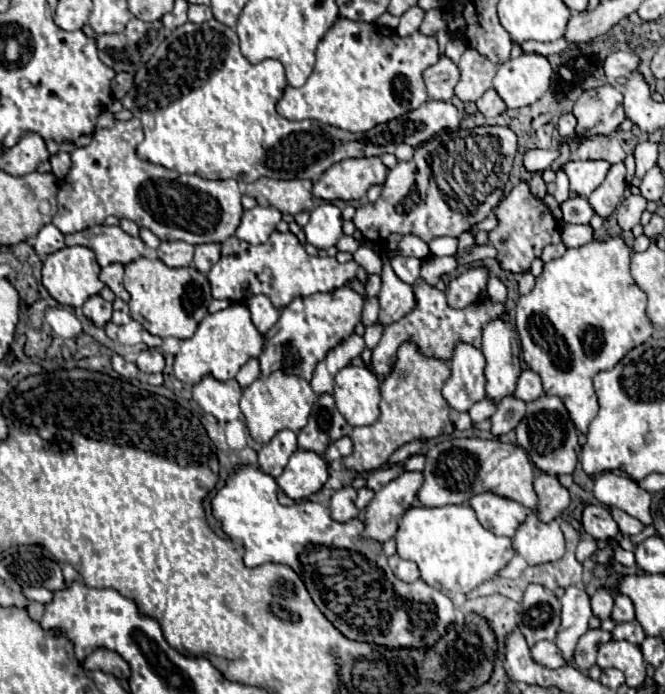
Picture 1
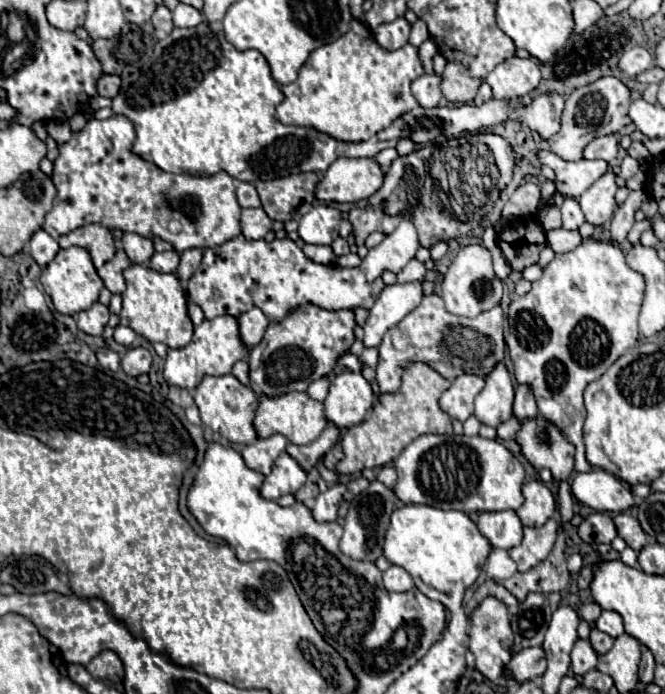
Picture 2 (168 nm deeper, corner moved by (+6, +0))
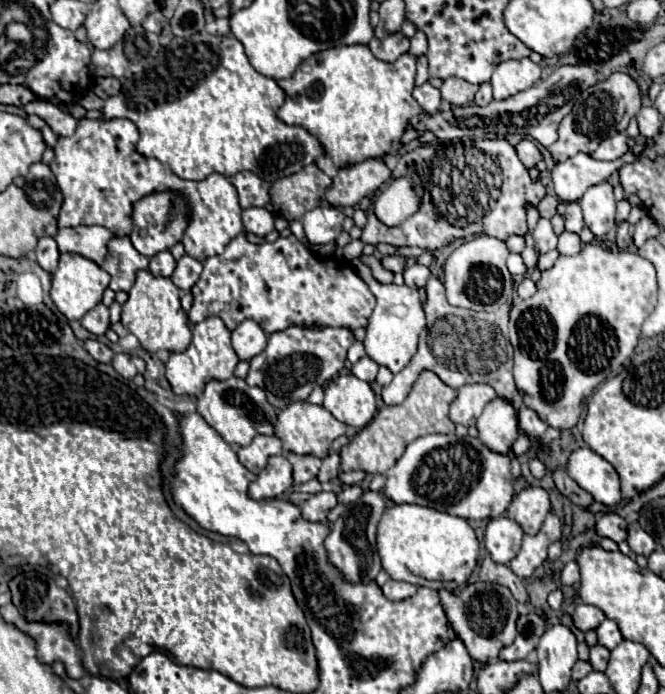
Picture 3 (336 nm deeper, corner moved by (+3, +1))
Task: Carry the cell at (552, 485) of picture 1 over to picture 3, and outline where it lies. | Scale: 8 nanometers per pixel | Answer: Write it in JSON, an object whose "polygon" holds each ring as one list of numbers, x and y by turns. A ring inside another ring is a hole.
{"polygon":[[528,486,514,496,510,508,506,510,508,518,518,522,526,534,536,534,544,524,546,514,550,512,550,496,540,486]]}

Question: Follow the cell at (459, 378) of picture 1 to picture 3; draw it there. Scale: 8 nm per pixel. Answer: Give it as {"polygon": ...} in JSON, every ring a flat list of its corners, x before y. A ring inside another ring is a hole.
{"polygon":[[466,384,458,388,458,396,450,404,450,420,454,424,474,426,484,406,496,396,494,388,488,384]]}

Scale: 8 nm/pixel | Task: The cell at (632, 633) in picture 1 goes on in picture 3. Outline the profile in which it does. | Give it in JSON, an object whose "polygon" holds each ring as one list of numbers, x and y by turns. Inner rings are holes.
{"polygon":[[594,644,590,648,590,662,594,666,594,670,600,670,604,672,606,670,606,664,608,664,608,656,610,656,610,650,600,646,600,644]]}

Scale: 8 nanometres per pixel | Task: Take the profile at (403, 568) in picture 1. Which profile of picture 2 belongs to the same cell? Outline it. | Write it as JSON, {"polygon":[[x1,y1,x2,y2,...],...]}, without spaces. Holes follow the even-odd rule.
{"polygon":[[389,567,385,573,383,573,383,585,387,591,393,591,393,593,405,593,409,589,413,589,413,579,411,575,401,569,401,567]]}

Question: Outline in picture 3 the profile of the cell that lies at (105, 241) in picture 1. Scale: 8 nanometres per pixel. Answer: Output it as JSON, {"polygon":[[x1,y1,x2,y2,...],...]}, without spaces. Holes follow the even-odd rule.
{"polygon":[[76,226,60,228,56,242,60,252,74,252,96,264,102,264,108,254,108,242,114,234,104,226]]}

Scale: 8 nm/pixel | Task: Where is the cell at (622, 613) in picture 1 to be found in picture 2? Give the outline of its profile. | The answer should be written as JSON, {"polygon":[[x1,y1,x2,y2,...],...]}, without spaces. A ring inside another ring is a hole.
{"polygon":[[603,611,601,617,597,619,595,627,597,627,599,631,611,635,611,637,621,637,621,635,625,633,625,631,623,631,623,619,621,619,621,615,615,613,615,611]]}

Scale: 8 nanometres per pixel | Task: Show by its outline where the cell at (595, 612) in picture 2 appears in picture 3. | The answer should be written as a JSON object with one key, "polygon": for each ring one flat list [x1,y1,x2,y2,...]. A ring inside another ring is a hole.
{"polygon":[[578,604,576,606,576,612,574,612,574,626,580,628,580,630,590,630,590,628,598,628,600,622,606,618,604,612,596,606,590,606,590,604]]}

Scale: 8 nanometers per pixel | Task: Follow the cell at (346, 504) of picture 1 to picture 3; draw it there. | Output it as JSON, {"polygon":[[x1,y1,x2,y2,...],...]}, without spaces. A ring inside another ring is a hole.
{"polygon":[[318,492,312,494,302,506,302,516,310,522,328,522,328,512,338,504,334,492]]}

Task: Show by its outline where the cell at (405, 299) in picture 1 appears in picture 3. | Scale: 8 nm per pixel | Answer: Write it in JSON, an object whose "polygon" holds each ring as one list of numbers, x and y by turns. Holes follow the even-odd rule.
{"polygon":[[359,258,353,259,351,263,360,277,365,282,368,282,372,294,376,296,376,308,374,308,374,312,370,316,368,326,366,326,366,338,364,338,366,354,374,362,388,366,392,370,392,374,396,374,414,356,416,344,418,344,418,334,426,326,426,318,424,318,424,310,422,310,422,304,420,304,418,290,410,288,406,284,402,284,402,286,396,286,396,284,378,284,374,280,371,269,362,263]]}

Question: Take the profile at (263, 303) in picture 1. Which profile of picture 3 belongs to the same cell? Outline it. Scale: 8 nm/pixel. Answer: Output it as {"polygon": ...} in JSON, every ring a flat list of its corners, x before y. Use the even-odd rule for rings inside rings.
{"polygon":[[244,320,232,332,232,348,240,360,250,360,260,354,266,346,268,336,254,320]]}

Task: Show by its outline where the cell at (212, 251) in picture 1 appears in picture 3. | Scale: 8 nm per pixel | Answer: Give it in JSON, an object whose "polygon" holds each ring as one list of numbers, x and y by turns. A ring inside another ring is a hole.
{"polygon":[[184,254,180,260,178,260,178,266,172,274,172,282,180,288,180,290,190,290,194,286,194,282,198,280,202,272,202,262]]}

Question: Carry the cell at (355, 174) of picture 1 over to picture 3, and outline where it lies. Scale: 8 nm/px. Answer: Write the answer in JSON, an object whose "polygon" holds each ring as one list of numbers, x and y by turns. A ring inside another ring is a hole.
{"polygon":[[380,158,342,166,326,190,326,200,332,206,356,206,364,196,372,198,390,176,392,172]]}

